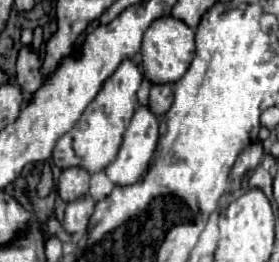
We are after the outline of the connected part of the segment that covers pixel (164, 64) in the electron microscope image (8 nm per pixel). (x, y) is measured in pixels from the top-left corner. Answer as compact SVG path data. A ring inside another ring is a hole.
M161 16L157 18L143 34L143 66L145 66L145 78L149 82L157 84L171 84L177 82L189 68L193 54L195 54L195 32L189 28L183 20L177 20L173 16Z

